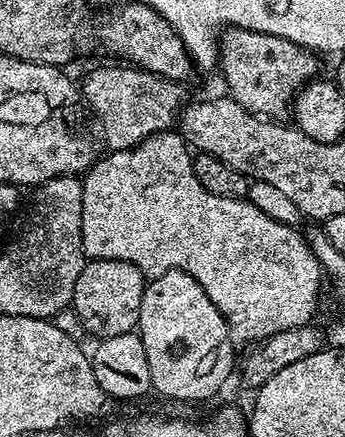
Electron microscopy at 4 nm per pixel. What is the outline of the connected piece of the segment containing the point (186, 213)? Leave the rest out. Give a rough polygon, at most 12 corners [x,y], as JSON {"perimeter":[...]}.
{"perimeter":[[174,129],[82,175],[88,259],[180,270],[236,343],[308,325],[296,227],[209,192]]}

